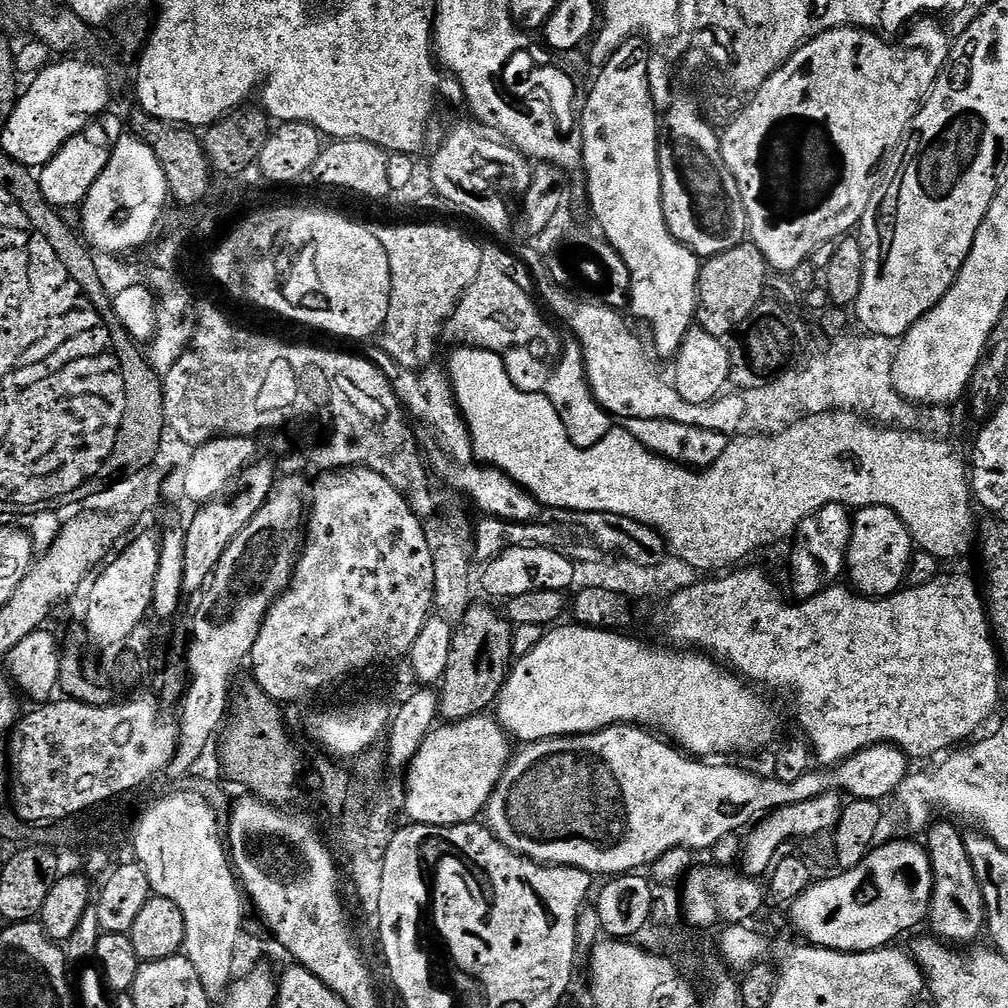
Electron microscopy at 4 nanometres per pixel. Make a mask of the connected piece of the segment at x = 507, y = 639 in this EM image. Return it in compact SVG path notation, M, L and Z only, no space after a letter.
M473 603L455 625L450 646L450 658L444 677L438 685L439 719L444 722L465 720L487 713L496 703L496 695L514 663L512 656L513 625L499 611L484 604Z

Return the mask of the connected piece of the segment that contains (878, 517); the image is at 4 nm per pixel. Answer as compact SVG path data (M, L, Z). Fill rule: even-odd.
M882 506L861 508L852 516L852 537L848 542L846 576L859 595L869 598L893 596L901 591L912 560L914 545L902 518Z

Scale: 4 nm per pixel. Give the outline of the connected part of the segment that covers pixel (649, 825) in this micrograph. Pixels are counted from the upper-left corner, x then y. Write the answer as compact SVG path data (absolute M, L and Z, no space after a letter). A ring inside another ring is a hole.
M613 724L610 728L603 728L597 732L587 732L585 736L555 736L552 740L533 740L525 743L521 748L524 749L517 756L515 753L509 759L508 767L504 769L504 773L500 776L500 781L496 783L491 798L488 799L486 826L511 852L516 852L519 856L525 856L526 859L534 860L538 864L559 866L561 868L580 868L582 871L595 874L597 877L599 877L598 875L604 876L603 878L635 873L640 870L643 864L644 867L651 866L659 856L666 854L666 850L674 850L675 848L715 849L719 840L733 835L737 831L735 828L742 827L747 820L753 819L752 821L755 821L767 813L775 812L777 808L789 808L795 804L810 802L827 792L840 793L854 800L866 800L871 796L871 799L877 802L884 802L884 799L887 796L889 799L890 794L895 793L902 781L910 774L910 767L908 768L908 764L910 765L909 757L905 756L899 748L893 748L891 744L875 744L862 749L861 752L854 754L850 758L846 758L841 764L820 766L815 769L817 772L815 770L806 771L797 781L789 784L775 778L763 780L762 777L755 776L752 772L743 772L740 768L731 768L730 765L724 764L728 762L705 762L703 759L693 758L671 743L665 742L659 735L631 724ZM888 771L896 773L883 784L880 779L883 778L884 772Z

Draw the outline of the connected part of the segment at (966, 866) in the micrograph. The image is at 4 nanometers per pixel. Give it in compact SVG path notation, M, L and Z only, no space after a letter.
M948 820L933 823L926 832L927 843L931 845L930 855L932 857L932 897L928 903L927 927L932 927L931 935L941 942L947 942L952 946L968 946L976 940L986 928L986 913L984 910L984 899L982 890L978 886L978 878L974 874L974 866L966 854L966 846L963 842L963 833L956 830L957 825Z

